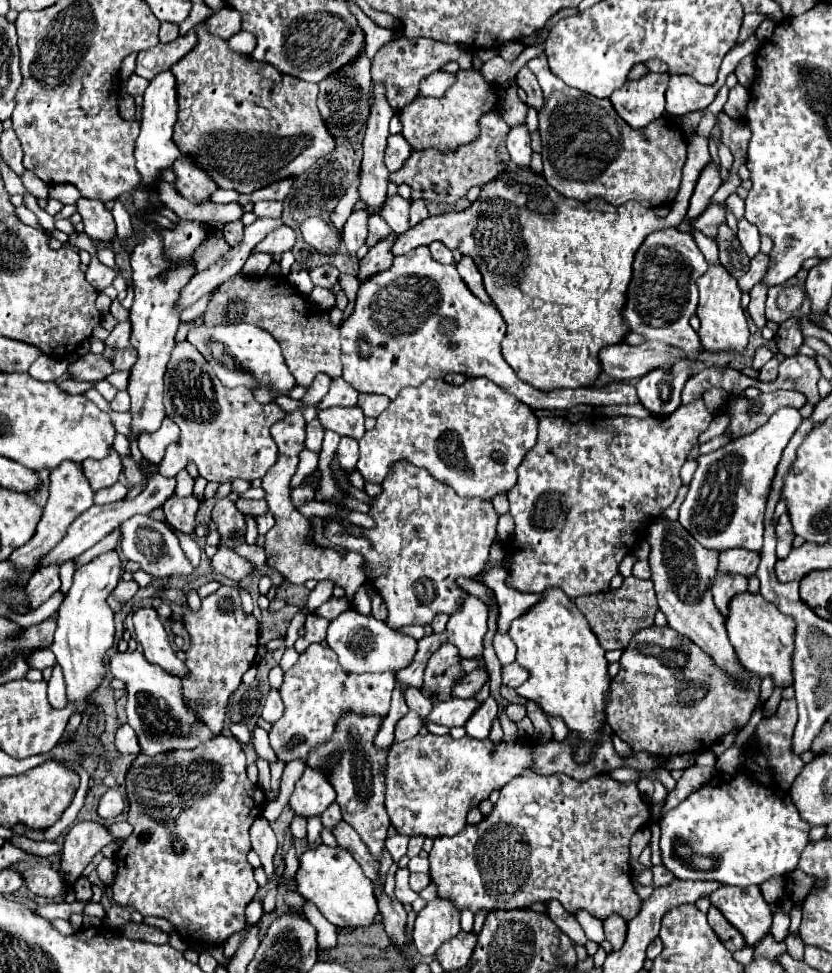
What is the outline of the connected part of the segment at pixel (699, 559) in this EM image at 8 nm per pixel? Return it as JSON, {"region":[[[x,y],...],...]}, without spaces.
{"region":[[[657,519],[649,527],[647,541],[651,545],[649,553],[649,565],[651,565],[651,581],[655,583],[657,591],[657,601],[659,609],[667,617],[667,625],[681,633],[683,637],[691,639],[695,645],[705,649],[713,661],[727,671],[731,681],[735,683],[737,689],[747,689],[745,675],[753,679],[761,679],[759,675],[747,671],[737,655],[735,649],[729,641],[727,629],[725,629],[725,617],[713,603],[711,595],[711,585],[713,577],[717,573],[717,563],[719,563],[719,553],[705,549],[701,543],[697,543],[691,533],[679,523],[679,521],[669,521],[669,519]]]}

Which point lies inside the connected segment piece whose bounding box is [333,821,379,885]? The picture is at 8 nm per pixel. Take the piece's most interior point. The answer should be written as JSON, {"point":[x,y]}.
{"point":[346,836]}

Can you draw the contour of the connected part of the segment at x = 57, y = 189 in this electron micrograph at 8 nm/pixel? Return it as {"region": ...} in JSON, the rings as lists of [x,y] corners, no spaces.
{"region":[[[53,185],[49,187],[49,197],[59,199],[63,205],[69,205],[69,203],[75,203],[81,195],[75,185]]]}

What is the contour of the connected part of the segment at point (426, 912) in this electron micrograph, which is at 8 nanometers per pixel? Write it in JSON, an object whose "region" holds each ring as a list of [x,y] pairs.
{"region":[[[433,899],[429,901],[417,915],[413,927],[413,943],[421,955],[435,955],[441,943],[451,939],[461,931],[459,927],[461,911],[449,899]]]}

